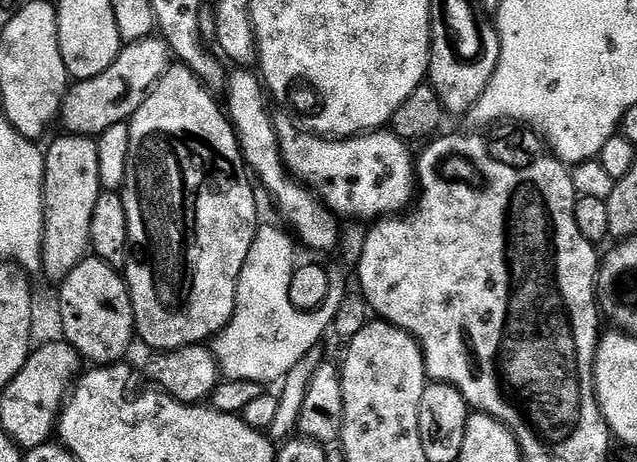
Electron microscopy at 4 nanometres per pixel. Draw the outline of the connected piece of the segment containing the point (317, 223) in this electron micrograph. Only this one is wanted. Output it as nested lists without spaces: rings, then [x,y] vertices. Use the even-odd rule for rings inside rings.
[[[235,69],[232,75],[230,72],[226,76],[226,91],[225,114],[231,120],[231,127],[235,130],[235,136],[243,154],[243,162],[247,164],[258,186],[262,190],[264,187],[271,194],[280,217],[284,219],[282,222],[290,228],[294,238],[302,246],[304,243],[315,251],[333,250],[334,252],[340,246],[340,220],[310,187],[304,185],[287,170],[287,164],[284,163],[283,155],[279,151],[279,134],[275,131],[275,119],[267,112],[269,99],[265,94],[265,87],[260,76],[251,69]]]

